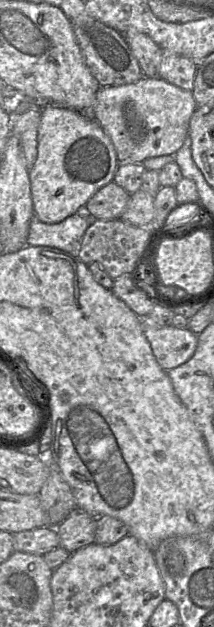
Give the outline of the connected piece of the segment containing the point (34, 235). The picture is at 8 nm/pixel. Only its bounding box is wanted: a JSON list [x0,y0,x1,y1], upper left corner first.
[27,212,96,255]

